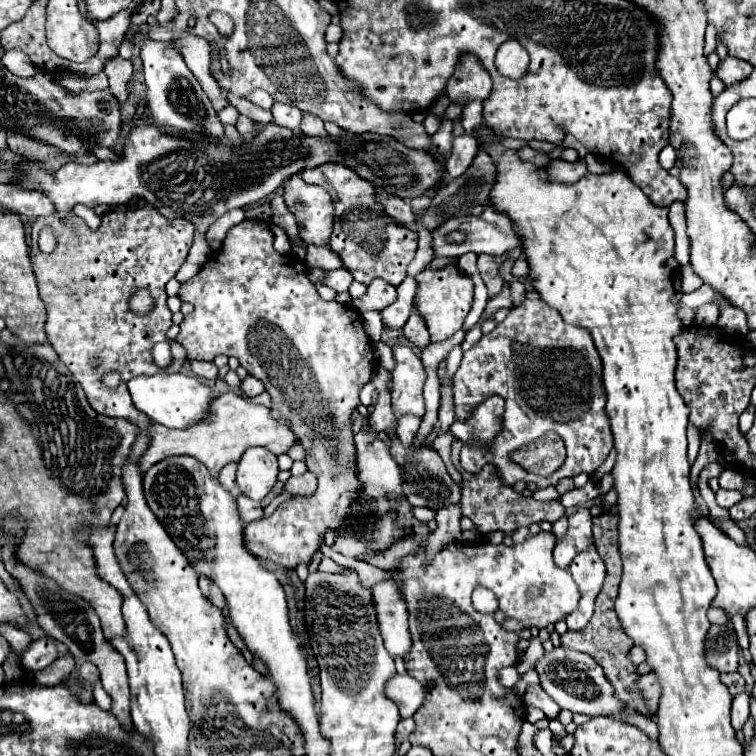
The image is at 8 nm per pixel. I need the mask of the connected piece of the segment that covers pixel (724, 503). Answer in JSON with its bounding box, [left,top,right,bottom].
[715,489,743,509]

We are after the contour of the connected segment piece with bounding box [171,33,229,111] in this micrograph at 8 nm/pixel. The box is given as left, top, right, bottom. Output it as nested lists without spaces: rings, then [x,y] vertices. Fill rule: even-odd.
[[[183,33],[179,39],[173,39],[171,43],[185,57],[189,71],[195,75],[195,79],[199,81],[203,91],[209,95],[213,107],[217,111],[221,111],[225,105],[229,105],[229,101],[221,97],[219,85],[215,83],[215,79],[211,77],[211,71],[209,71],[209,53],[211,53],[209,43],[191,33]]]

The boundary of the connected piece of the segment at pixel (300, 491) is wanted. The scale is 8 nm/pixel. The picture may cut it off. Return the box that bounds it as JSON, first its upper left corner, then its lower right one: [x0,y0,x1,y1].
[283,471,317,497]

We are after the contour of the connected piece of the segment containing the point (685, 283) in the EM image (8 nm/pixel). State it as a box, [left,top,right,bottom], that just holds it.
[681,269,701,293]

